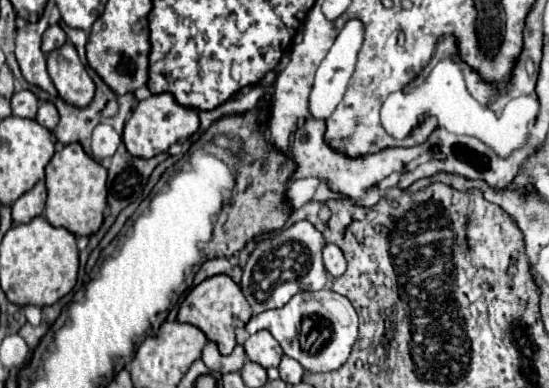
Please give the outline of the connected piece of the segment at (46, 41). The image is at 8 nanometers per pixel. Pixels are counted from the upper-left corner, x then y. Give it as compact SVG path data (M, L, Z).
M60 25L48 27L44 37L42 37L42 51L44 51L44 55L48 55L50 51L56 51L58 47L62 47L62 43L66 43L66 33L62 31L62 27Z

